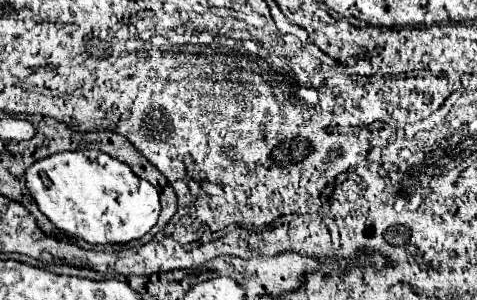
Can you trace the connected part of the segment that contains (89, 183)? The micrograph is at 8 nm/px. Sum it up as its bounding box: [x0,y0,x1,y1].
[24,151,160,245]

